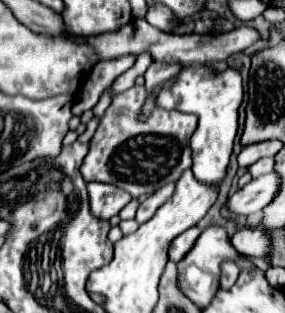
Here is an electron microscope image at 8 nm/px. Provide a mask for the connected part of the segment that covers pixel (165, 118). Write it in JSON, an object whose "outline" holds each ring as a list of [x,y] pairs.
{"outline":[[[174,79],[156,85],[150,93],[144,85],[134,85],[132,89],[116,95],[106,109],[100,125],[90,141],[90,151],[84,157],[80,173],[86,181],[100,181],[116,185],[128,191],[134,199],[140,195],[150,195],[170,181],[176,181],[184,169],[192,167],[190,137],[196,131],[198,119],[180,111],[164,111],[158,105],[150,111],[148,119],[140,119],[144,105],[150,99],[156,101],[162,89],[168,89]]]}

